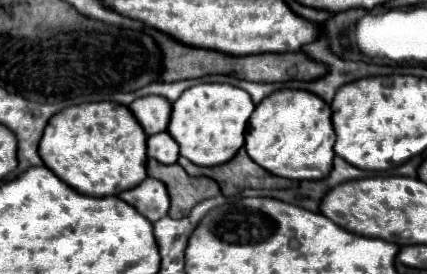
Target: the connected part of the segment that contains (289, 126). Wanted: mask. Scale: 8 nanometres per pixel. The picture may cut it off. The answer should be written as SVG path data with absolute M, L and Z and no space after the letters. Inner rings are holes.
M282 89L256 105L246 133L248 155L268 173L296 179L316 181L332 171L336 133L332 127L332 109L318 95L300 89Z

